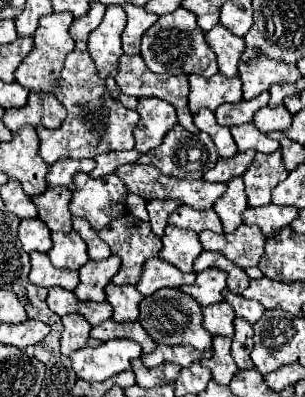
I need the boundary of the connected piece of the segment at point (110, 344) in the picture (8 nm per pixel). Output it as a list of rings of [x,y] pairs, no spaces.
[[[112,339],[98,347],[84,347],[70,355],[72,371],[78,379],[84,381],[106,381],[112,375],[118,375],[130,369],[130,361],[140,357],[142,349],[136,341],[130,339]]]

